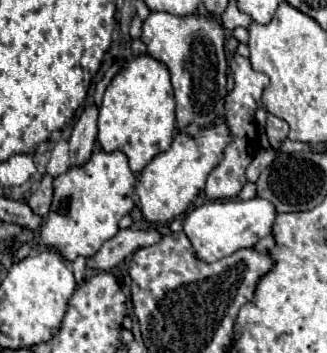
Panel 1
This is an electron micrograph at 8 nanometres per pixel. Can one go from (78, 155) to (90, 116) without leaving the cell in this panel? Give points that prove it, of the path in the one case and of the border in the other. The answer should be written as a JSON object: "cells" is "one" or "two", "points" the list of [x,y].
{"cells":"one","points":[[82,153]]}

